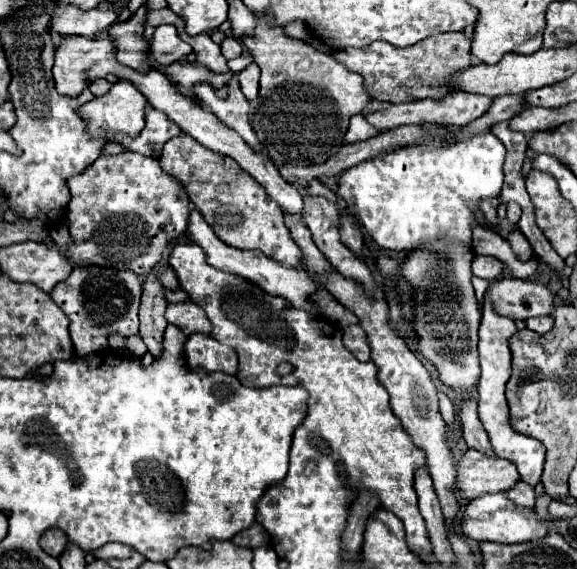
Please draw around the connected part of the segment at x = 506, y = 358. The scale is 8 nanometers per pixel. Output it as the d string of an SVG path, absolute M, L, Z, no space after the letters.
M484 302L482 312L484 312L484 316L480 322L480 344L478 344L480 368L482 368L482 376L480 376L480 384L478 384L478 416L490 436L496 456L510 460L518 468L520 480L524 480L530 486L536 486L542 476L544 446L538 444L536 438L520 434L510 426L510 410L508 410L508 402L504 396L504 386L506 386L508 374L512 374L512 354L508 348L508 338L518 328L516 328L514 320L494 314L494 308L490 306L490 302Z

